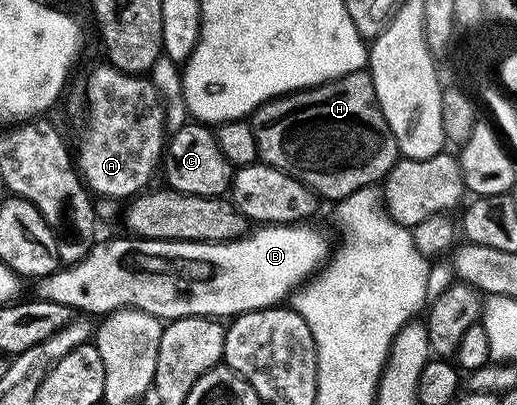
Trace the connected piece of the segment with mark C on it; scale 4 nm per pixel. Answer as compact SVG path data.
M187 121L181 127L173 128L164 148L160 175L166 178L165 186L171 191L185 195L204 197L222 197L230 190L230 163L220 153L218 138L215 132L205 123Z

